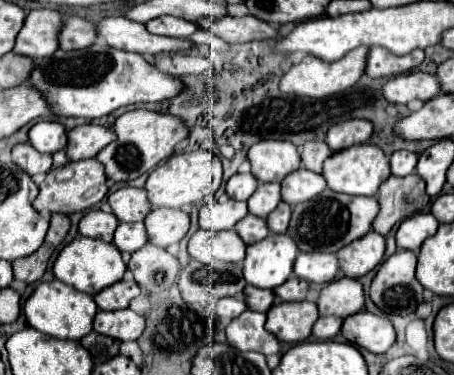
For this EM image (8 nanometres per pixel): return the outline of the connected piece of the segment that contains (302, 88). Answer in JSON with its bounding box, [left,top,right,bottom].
[280,47,370,99]

